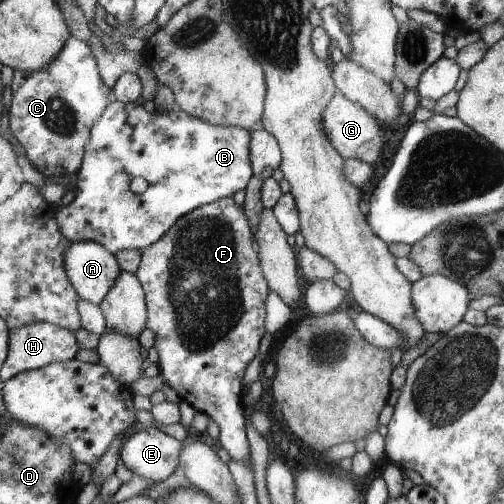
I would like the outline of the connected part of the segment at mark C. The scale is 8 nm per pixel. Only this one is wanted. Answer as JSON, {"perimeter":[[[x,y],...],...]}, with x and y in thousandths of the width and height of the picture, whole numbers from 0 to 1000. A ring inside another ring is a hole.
{"perimeter":[[[145,67],[143,79],[127,95],[119,115],[103,127],[103,135],[87,143],[34,139],[28,147],[24,167],[28,194],[18,246],[30,270],[54,296],[63,327],[91,353],[155,347],[167,329],[173,286],[183,274],[185,254],[226,200],[226,179],[214,167],[206,167],[196,115],[187,111],[187,99],[167,79],[159,79],[159,73]]]}

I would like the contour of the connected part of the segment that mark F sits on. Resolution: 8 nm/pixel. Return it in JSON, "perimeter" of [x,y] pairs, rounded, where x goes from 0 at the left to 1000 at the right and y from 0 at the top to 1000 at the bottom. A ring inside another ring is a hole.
{"perimeter":[[[462,389],[389,411],[357,433],[329,466],[280,500],[268,542],[290,581],[292,651],[308,663],[304,687],[315,702],[315,742],[363,794],[433,841],[438,889],[464,913],[496,925],[496,881],[476,802],[480,750],[492,722],[512,702],[512,683],[524,667],[524,595],[538,571],[522,542],[504,454],[488,417]]]}

